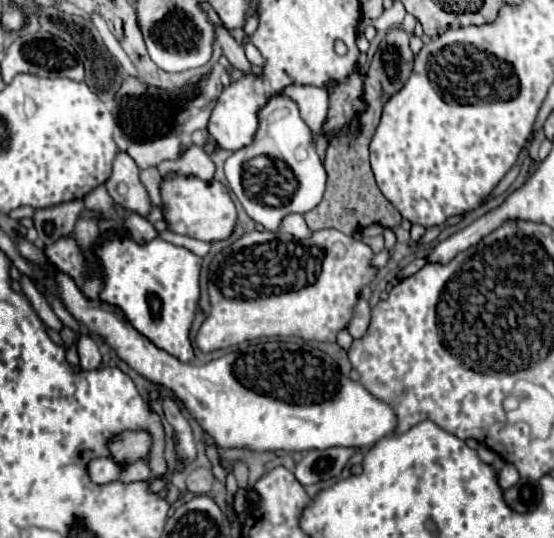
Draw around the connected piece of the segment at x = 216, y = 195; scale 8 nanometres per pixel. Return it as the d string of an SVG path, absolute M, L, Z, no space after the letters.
M176 177L162 181L160 185L162 199L168 207L164 213L168 219L168 229L180 235L190 235L200 241L224 241L232 235L236 227L236 207L232 203L232 197L228 189L212 179L212 181L202 181L198 177Z

